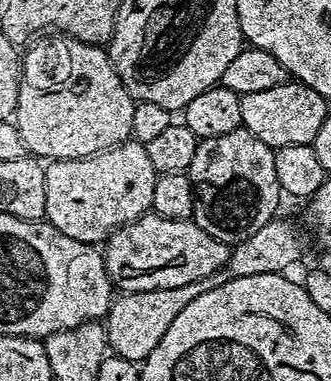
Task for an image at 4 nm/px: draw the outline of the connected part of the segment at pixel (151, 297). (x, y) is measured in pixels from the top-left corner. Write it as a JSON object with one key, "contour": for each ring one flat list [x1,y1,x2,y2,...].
{"contour":[[273,218,270,222,266,222,266,226,262,226,262,230,258,230,258,234,250,234,250,238,246,238,246,242,235,245,229,251,228,261,219,270,198,282,190,282,190,286,174,286,170,290,146,290,145,292,126,292,117,295,113,299,112,305,109,306,106,317,109,349,115,355,127,360,142,362,152,353,154,346,158,346,158,342,162,342,162,334,166,334,166,330,170,330,170,322,174,322,174,318,178,318,178,314,182,310,186,310,186,306,190,306,190,302,194,302,194,298,198,298,210,289,217,288,220,284,225,284,227,280,234,278,250,278,250,274,287,273,289,271,287,268,300,256,300,240,296,237,295,226,288,220,280,219]]}

